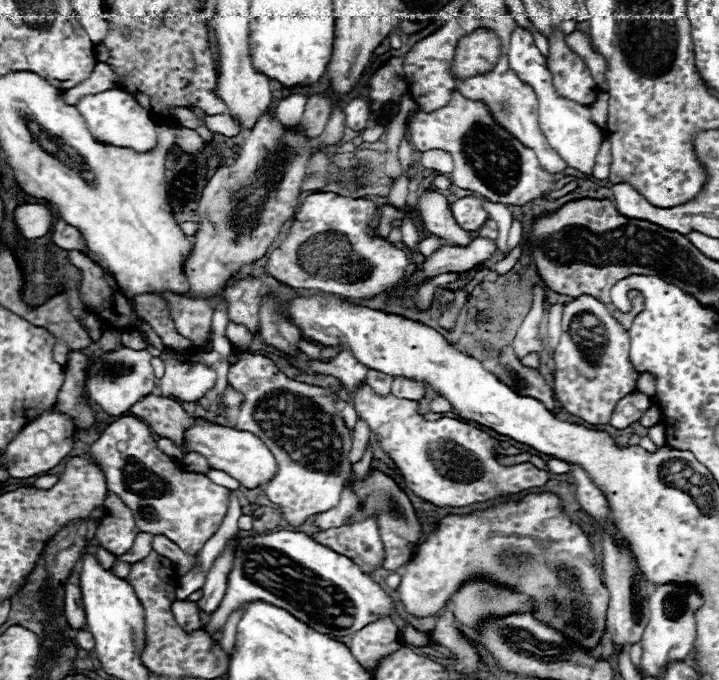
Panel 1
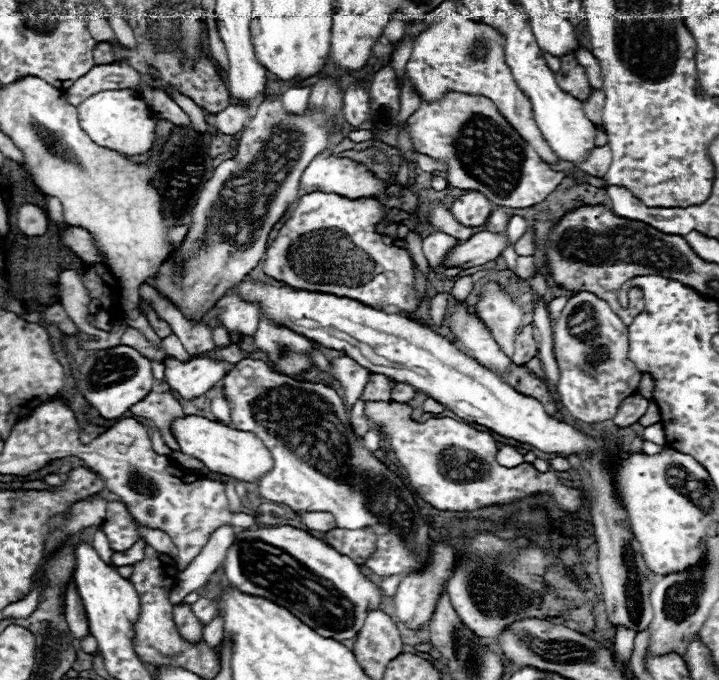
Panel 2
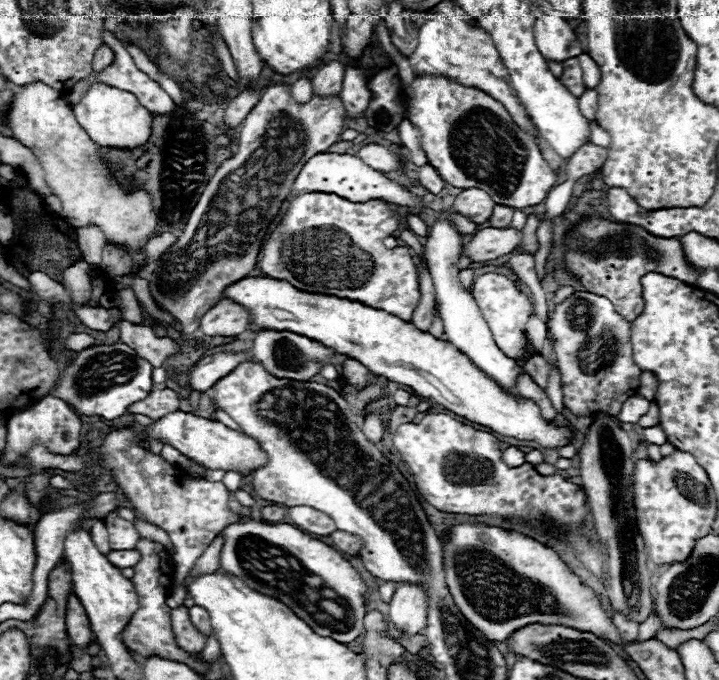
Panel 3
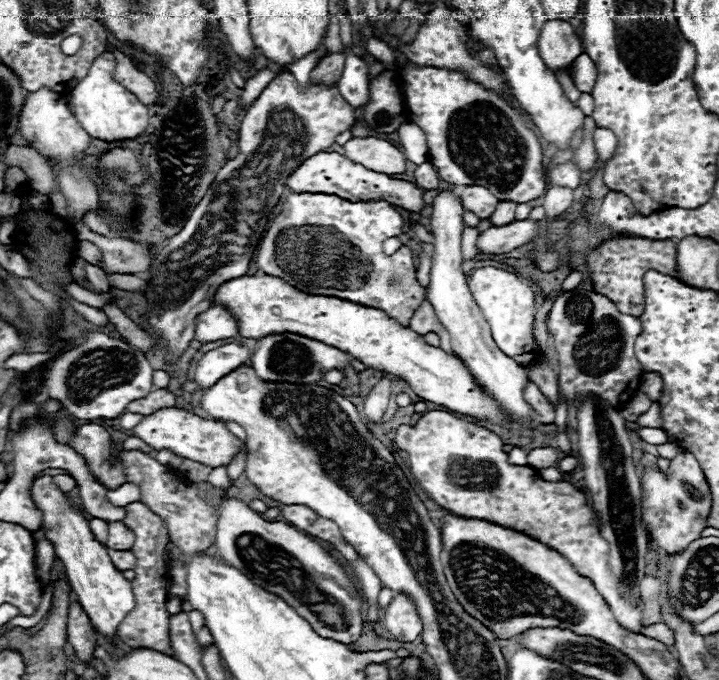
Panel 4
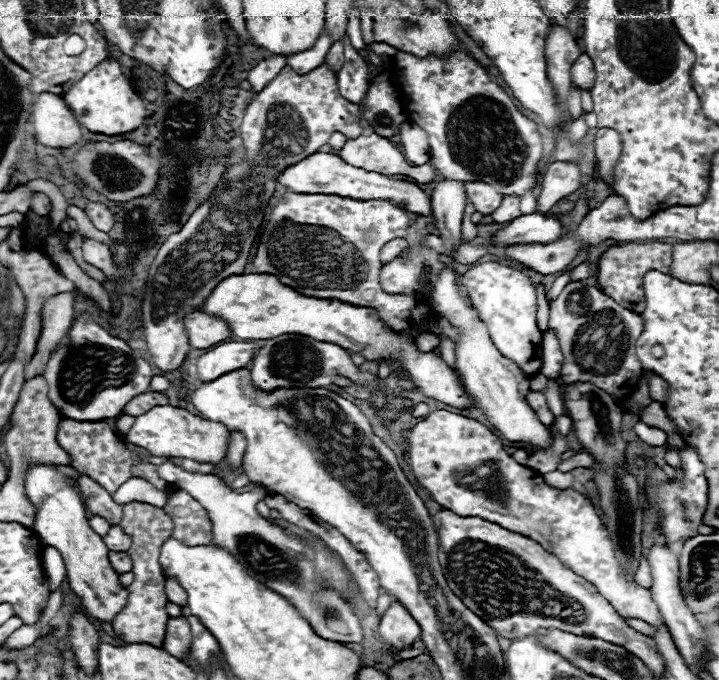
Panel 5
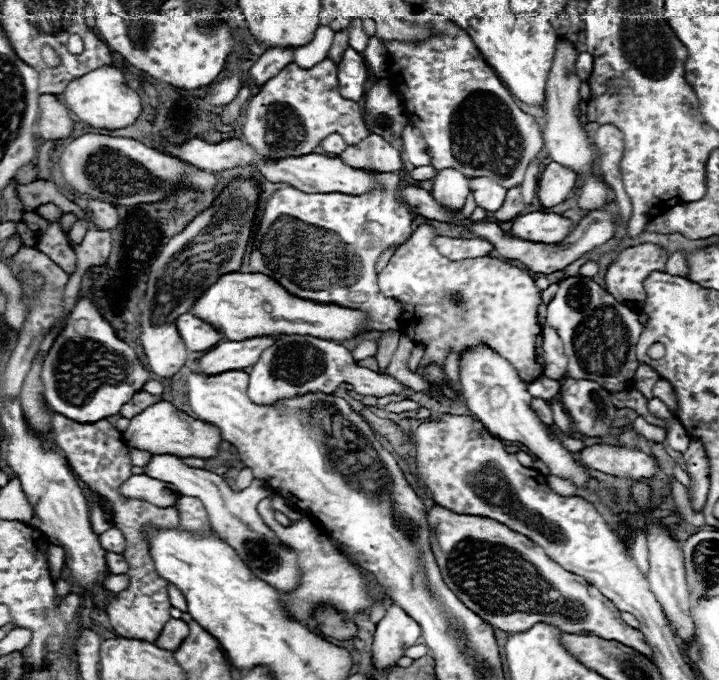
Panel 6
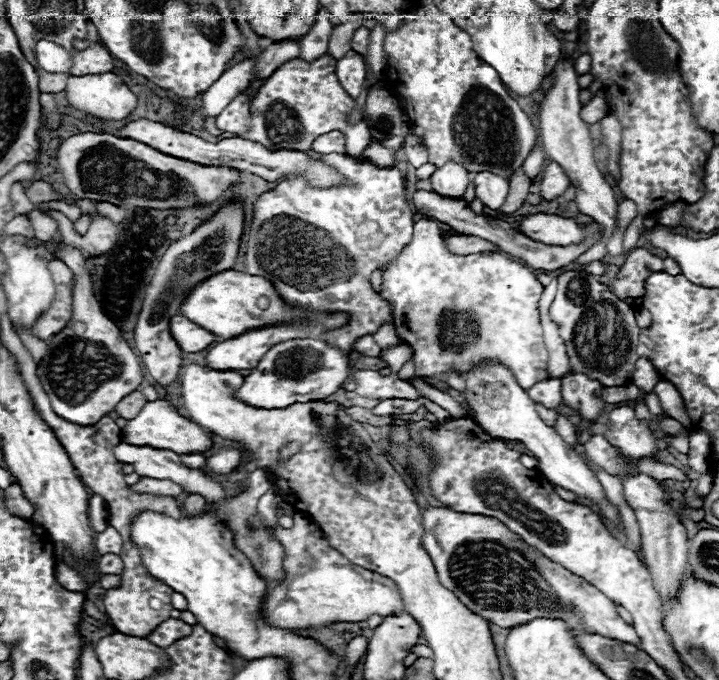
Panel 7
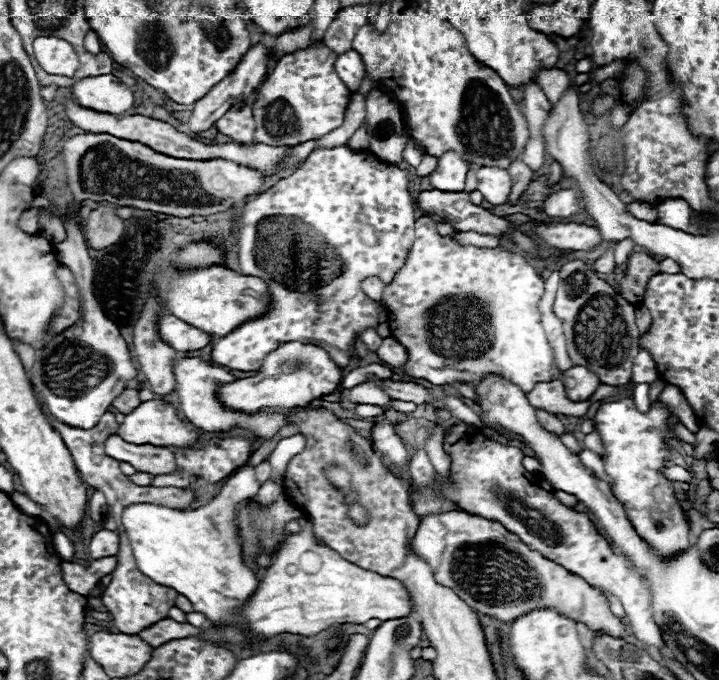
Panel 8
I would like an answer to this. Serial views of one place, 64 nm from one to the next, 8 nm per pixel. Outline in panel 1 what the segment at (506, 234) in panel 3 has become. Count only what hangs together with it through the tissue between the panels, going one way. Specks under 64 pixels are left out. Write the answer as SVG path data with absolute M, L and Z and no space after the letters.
M474 238L466 248L444 246L418 266L418 272L410 278L410 282L416 284L422 278L434 278L444 272L466 272L478 264L484 264L496 254L496 250L496 242L490 238Z

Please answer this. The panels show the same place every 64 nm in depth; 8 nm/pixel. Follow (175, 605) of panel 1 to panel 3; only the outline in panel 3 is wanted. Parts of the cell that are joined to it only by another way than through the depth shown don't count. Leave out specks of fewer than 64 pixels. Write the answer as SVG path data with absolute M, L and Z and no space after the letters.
M180 606L176 610L172 610L172 630L174 630L174 638L176 644L190 656L196 656L202 652L204 648L204 636L194 628L194 624L190 622L188 616L188 608Z

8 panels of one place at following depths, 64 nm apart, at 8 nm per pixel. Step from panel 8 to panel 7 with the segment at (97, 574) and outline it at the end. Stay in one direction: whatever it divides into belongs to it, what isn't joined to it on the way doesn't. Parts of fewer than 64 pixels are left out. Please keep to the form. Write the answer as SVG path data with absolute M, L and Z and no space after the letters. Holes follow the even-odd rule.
M100 556L96 570L100 574L120 574L122 572L122 560L120 560L120 556ZM64 562L58 564L56 580L58 580L58 584L62 584L70 592L84 592L86 590L86 588L78 588L78 572L76 572L76 568L72 568L72 566L64 564Z

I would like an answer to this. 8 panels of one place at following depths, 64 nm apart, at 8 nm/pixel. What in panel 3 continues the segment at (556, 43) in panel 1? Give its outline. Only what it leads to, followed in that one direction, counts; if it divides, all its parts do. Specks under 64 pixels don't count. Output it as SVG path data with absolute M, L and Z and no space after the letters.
M576 58L566 60L564 64L564 76L562 76L562 84L578 98L584 94L584 84L582 84L582 70Z

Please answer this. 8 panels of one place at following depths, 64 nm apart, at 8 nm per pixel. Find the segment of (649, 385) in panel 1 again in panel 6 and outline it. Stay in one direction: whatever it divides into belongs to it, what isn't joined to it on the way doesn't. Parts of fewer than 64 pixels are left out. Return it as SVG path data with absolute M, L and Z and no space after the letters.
M660 378L660 380L656 382L656 386L654 386L654 398L660 398L660 400L668 406L668 410L676 410L676 406L678 406L672 384L666 382L666 380L662 380L662 378Z

